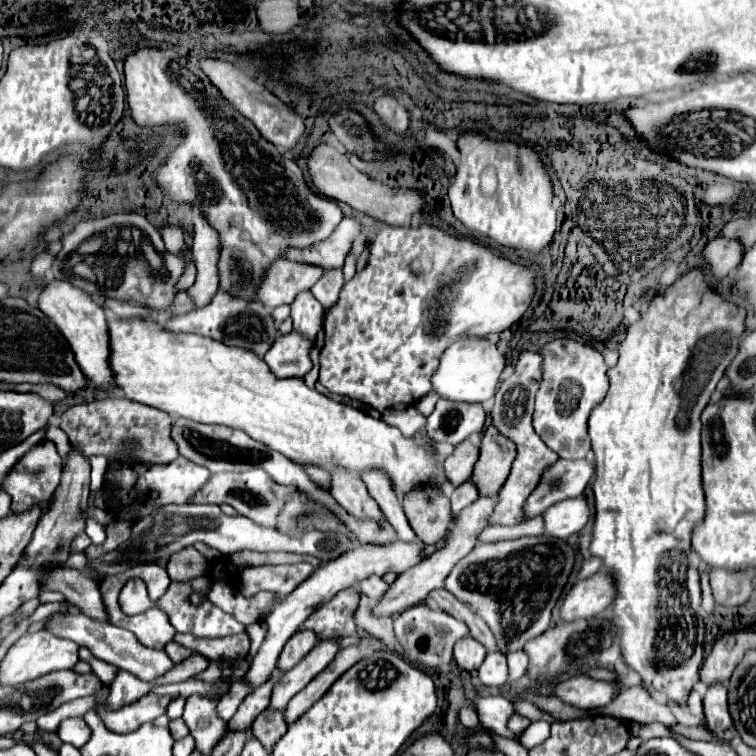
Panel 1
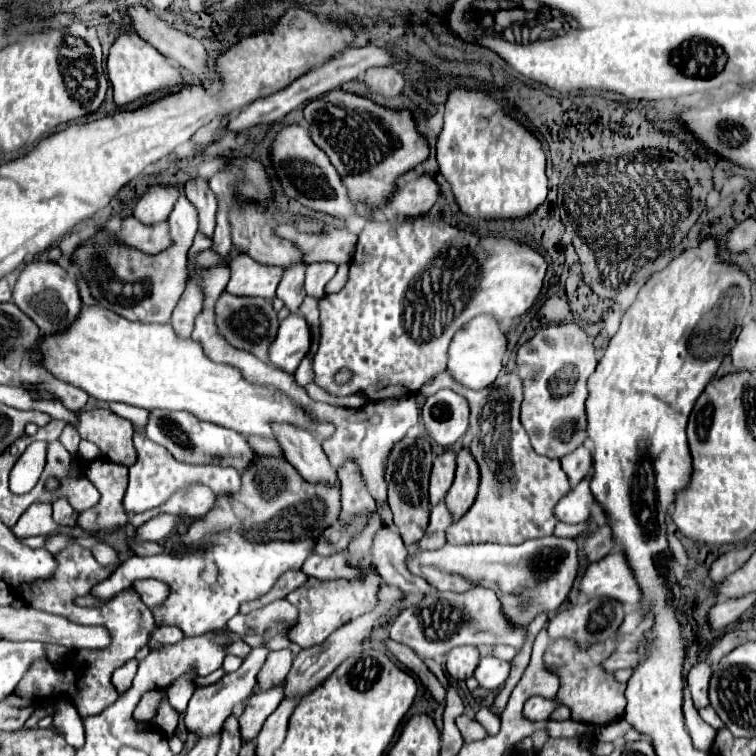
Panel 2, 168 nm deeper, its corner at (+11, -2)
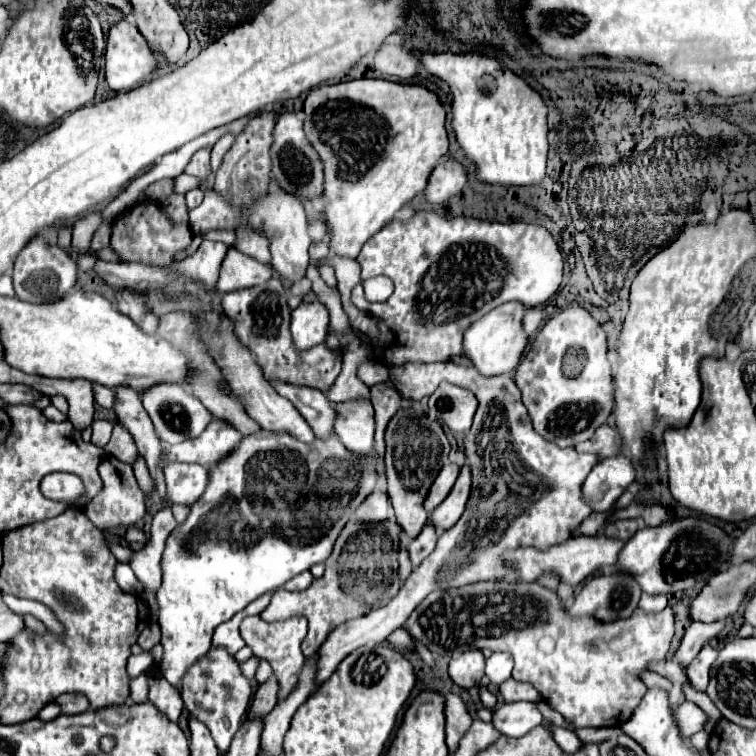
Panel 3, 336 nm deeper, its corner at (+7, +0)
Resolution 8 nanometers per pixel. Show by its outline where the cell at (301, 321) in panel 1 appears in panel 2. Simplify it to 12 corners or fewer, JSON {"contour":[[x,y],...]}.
{"contour":[[305,264],[283,268],[277,286],[291,312],[299,312],[299,304],[307,296]]}

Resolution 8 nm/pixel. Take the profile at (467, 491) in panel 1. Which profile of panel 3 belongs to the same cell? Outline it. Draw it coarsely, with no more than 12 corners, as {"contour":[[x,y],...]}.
{"contour":[[429,522],[407,542],[413,566],[435,550],[437,528]]}

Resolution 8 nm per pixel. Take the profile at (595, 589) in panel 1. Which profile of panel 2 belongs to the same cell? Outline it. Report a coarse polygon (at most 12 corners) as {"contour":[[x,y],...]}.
{"contour":[[621,550],[589,564],[581,592],[625,606],[643,598]]}

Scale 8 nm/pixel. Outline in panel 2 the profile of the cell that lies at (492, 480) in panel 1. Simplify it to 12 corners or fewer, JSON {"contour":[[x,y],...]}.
{"contour":[[469,448],[457,454],[453,486],[445,506],[453,518],[471,508],[479,484]]}

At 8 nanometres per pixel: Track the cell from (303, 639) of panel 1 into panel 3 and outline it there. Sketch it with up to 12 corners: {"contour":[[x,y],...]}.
{"contour":[[273,674],[259,684],[249,716],[267,716],[277,704],[279,682]]}

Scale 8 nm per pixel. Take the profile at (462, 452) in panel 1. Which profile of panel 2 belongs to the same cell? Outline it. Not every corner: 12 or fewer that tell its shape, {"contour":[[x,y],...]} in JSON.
{"contour":[[443,452],[431,470],[429,502],[439,504],[453,484],[455,454]]}

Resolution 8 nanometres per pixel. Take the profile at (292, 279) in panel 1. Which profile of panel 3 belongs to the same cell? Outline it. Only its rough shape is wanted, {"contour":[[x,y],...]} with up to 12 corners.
{"contour":[[229,248],[221,264],[221,294],[273,278],[269,266]]}

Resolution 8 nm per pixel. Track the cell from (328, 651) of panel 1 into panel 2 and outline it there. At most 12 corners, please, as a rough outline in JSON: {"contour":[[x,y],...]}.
{"contour":[[283,686],[255,692],[239,716],[241,742],[255,742],[283,700]]}

